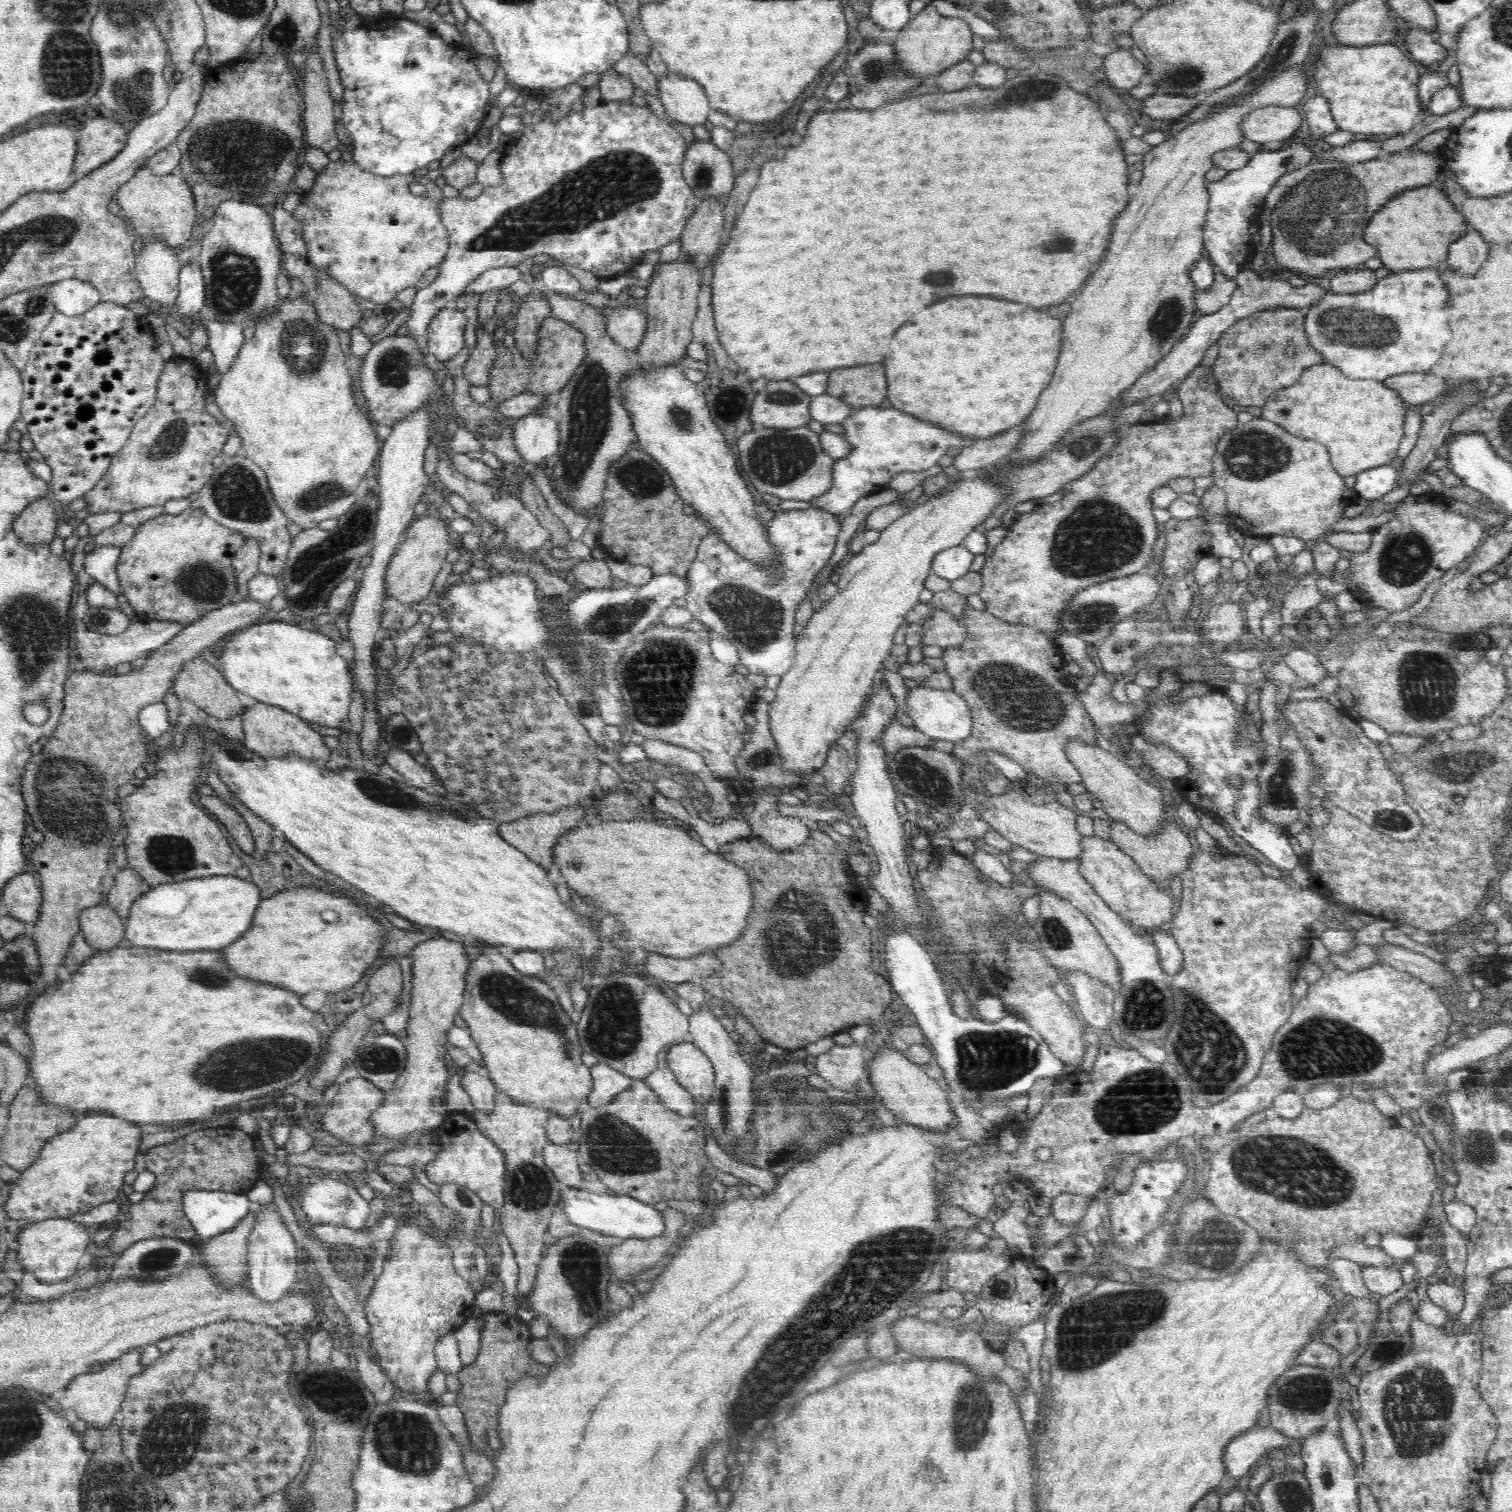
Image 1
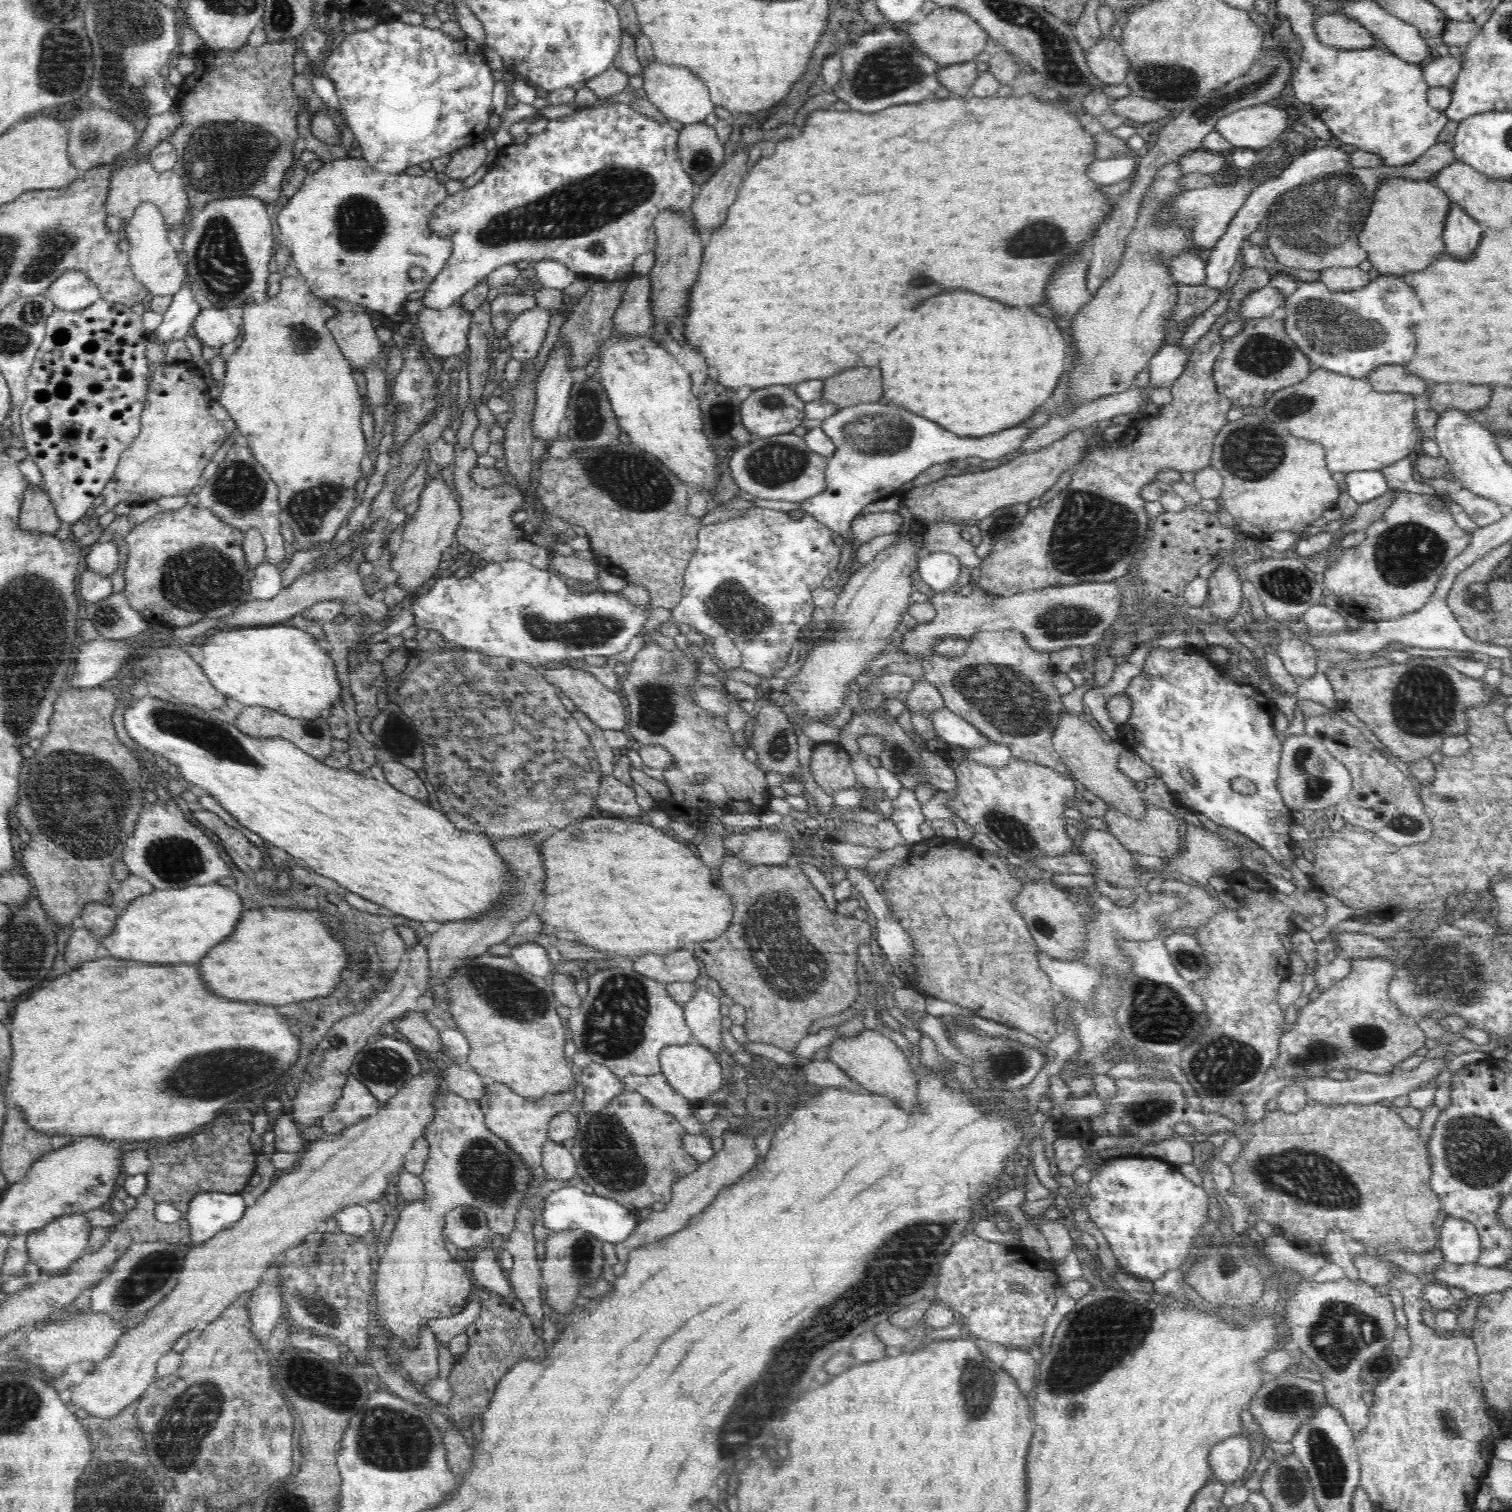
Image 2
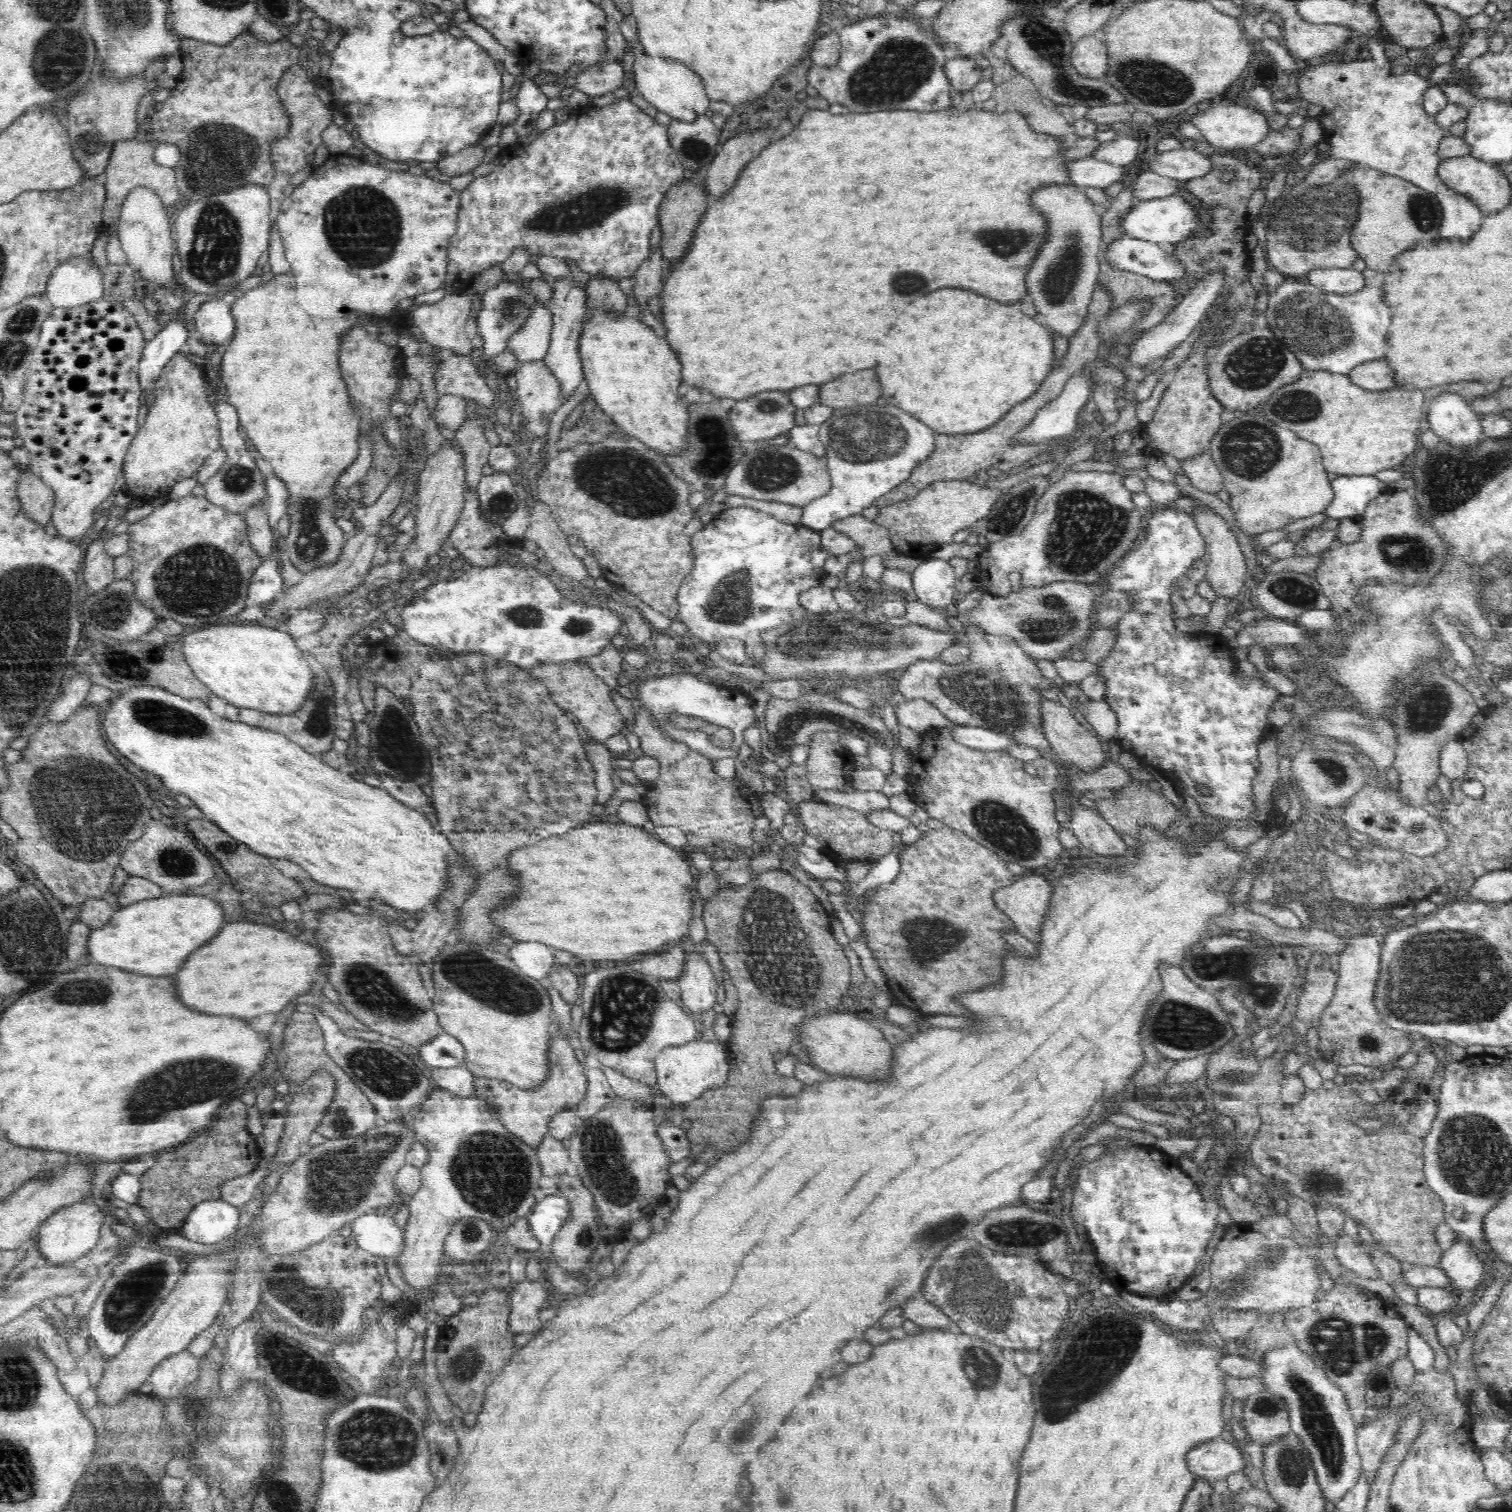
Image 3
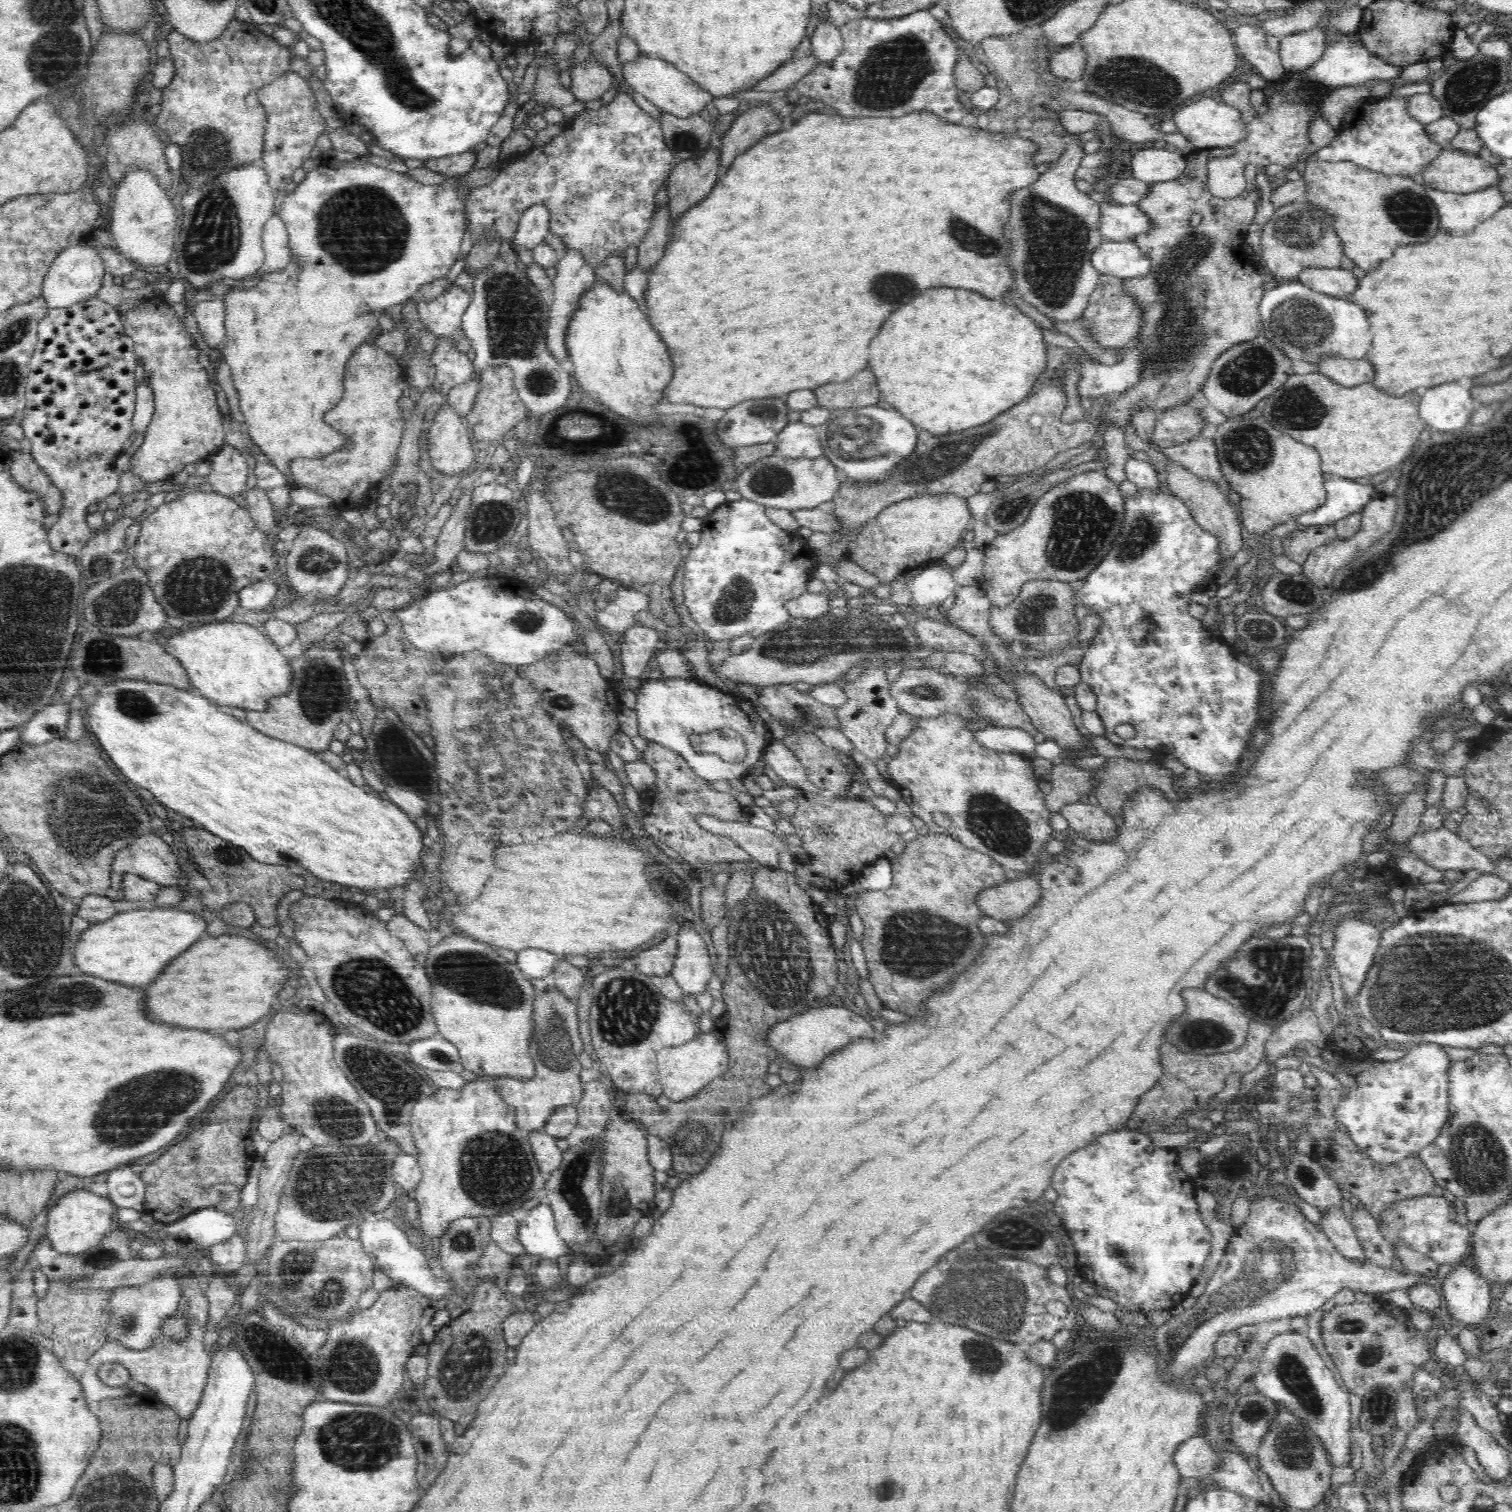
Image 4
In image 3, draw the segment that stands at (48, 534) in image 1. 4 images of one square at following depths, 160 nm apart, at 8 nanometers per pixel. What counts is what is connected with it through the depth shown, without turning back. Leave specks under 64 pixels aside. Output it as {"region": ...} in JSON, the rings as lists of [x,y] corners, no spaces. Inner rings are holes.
{"region":[[[30,470],[20,472],[17,480],[17,497],[22,511],[32,521],[44,526],[52,518],[55,492]]]}

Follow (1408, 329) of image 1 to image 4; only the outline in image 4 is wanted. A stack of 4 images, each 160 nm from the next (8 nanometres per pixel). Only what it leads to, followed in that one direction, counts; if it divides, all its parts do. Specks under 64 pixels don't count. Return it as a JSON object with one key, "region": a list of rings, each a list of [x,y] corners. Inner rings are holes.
{"region":[[[1297,280],[1278,284],[1277,288],[1263,296],[1259,308],[1265,336],[1292,360],[1304,360],[1308,364],[1318,366],[1324,358],[1336,358],[1336,356],[1342,356],[1342,359],[1364,358],[1368,346],[1372,344],[1368,314],[1360,306],[1356,306],[1344,298],[1315,292]]]}

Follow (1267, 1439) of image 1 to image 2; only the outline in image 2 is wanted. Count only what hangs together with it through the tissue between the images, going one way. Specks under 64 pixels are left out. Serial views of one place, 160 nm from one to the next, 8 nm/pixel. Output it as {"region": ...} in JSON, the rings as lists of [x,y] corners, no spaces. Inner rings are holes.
{"region":[[[1241,1434],[1228,1437],[1228,1440],[1215,1444],[1208,1461],[1214,1471],[1214,1480],[1232,1484],[1244,1479],[1246,1466],[1250,1464],[1250,1444]]]}

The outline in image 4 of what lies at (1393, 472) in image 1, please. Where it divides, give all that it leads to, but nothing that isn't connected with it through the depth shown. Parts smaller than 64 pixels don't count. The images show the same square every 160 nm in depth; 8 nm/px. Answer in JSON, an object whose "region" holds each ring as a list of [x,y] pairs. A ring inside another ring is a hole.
{"region":[[[1342,477],[1325,480],[1327,499],[1315,511],[1303,512],[1297,522],[1304,527],[1330,525],[1362,510],[1377,493],[1372,485],[1362,485]]]}

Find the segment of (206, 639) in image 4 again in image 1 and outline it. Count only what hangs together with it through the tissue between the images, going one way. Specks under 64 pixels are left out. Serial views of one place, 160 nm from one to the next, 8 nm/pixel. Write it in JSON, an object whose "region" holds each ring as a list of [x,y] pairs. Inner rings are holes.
{"region":[[[265,620],[249,625],[246,630],[231,637],[232,639],[225,642],[216,665],[218,664],[219,671],[232,688],[246,696],[252,696],[260,703],[283,708],[310,723],[317,722],[326,727],[340,729],[346,722],[348,708],[352,702],[350,694],[354,687],[346,672],[348,670],[346,660],[338,656],[334,650],[336,642],[332,642],[324,634],[318,634],[318,631],[302,629],[297,624],[286,624],[276,620]]]}

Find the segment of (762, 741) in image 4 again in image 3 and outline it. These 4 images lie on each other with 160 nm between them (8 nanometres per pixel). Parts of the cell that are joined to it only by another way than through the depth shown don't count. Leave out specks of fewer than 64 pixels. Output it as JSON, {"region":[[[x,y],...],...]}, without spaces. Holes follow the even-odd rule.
{"region":[[[651,673],[636,690],[639,692],[639,696],[642,696],[640,699],[644,701],[646,709],[650,709],[652,717],[656,719],[656,723],[665,732],[669,732],[677,742],[688,744],[692,750],[697,750],[697,752],[702,753],[707,758],[711,758],[711,760],[737,758],[741,746],[745,744],[744,732],[757,723],[753,700],[750,696],[728,686],[704,683],[693,674],[671,674],[662,677]],[[674,711],[695,716],[703,722],[716,725],[716,727],[728,728],[733,733],[732,744],[728,748],[725,746],[724,749],[720,749],[720,746],[713,744],[711,736],[707,732],[703,732],[703,730],[678,731],[676,726],[671,726],[664,719],[668,713],[673,713]]]}

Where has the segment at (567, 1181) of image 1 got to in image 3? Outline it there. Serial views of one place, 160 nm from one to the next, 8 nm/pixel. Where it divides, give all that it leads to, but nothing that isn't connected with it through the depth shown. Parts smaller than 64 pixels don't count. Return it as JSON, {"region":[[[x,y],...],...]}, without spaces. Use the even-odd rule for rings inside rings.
{"region":[[[546,1134],[535,1151],[544,1175],[556,1178],[558,1175],[566,1174],[566,1164],[570,1158],[568,1149],[561,1141]]]}

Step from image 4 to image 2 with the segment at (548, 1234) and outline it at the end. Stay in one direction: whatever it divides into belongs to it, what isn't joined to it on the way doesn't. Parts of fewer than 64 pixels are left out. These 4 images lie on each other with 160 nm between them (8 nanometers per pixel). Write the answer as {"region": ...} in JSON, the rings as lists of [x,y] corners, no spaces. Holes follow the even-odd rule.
{"region":[[[562,1187],[551,1192],[544,1205],[544,1227],[552,1233],[582,1230],[592,1234],[595,1239],[616,1244],[626,1240],[638,1223],[635,1213],[617,1202],[594,1193],[580,1192],[576,1187]]]}

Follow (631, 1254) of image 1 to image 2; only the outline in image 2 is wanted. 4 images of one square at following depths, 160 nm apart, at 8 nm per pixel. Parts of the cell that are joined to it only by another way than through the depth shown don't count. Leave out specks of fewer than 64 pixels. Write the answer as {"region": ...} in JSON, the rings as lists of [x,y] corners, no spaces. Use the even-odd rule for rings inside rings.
{"region":[[[730,1130],[723,1134],[723,1148],[710,1160],[699,1164],[699,1167],[690,1172],[686,1178],[681,1177],[671,1187],[671,1199],[666,1203],[666,1208],[661,1212],[652,1212],[648,1220],[639,1221],[632,1234],[623,1242],[616,1243],[615,1251],[619,1263],[626,1263],[630,1252],[644,1246],[660,1242],[666,1236],[672,1236],[683,1230],[690,1222],[692,1216],[703,1212],[714,1200],[720,1190],[728,1188],[745,1175],[750,1167],[757,1161],[759,1151],[756,1149],[752,1137],[746,1137],[744,1133]]]}

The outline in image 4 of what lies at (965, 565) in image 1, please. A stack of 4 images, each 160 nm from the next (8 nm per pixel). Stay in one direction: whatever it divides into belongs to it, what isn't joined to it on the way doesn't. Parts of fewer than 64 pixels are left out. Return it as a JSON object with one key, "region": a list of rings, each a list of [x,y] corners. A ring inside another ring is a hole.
{"region":[[[924,566],[908,582],[908,587],[913,596],[913,606],[925,608],[941,607],[946,598],[955,592],[957,587],[953,573],[942,567]]]}

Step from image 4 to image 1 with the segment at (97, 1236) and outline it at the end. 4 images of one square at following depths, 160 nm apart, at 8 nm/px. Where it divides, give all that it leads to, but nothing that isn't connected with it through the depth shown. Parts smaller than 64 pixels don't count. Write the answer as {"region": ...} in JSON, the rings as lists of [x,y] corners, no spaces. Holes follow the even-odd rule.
{"region":[[[51,1219],[30,1223],[19,1234],[18,1262],[25,1273],[45,1283],[66,1282],[79,1273],[78,1262],[90,1244],[88,1227],[68,1219]]]}

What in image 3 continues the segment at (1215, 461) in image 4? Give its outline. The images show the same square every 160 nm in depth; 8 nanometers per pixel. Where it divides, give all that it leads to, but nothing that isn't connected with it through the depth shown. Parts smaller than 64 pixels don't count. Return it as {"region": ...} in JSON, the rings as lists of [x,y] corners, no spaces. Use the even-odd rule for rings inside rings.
{"region":[[[1207,451],[1179,461],[1194,488],[1210,494],[1216,494],[1223,490],[1222,473]]]}

